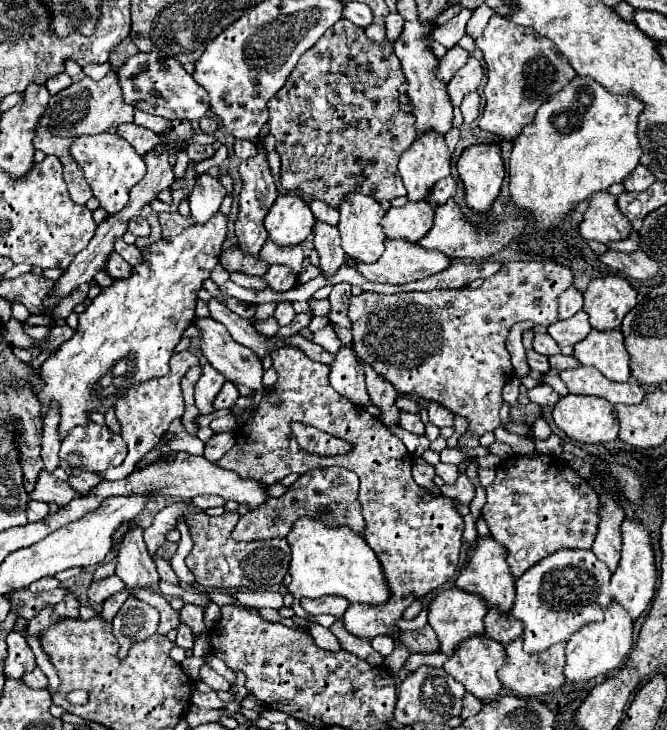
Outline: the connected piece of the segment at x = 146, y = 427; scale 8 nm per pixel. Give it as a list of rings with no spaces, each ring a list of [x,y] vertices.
[[[180,351],[174,353],[170,357],[170,373],[164,377],[156,377],[144,383],[138,383],[130,389],[130,393],[122,399],[118,399],[116,403],[116,419],[122,425],[122,439],[128,443],[128,455],[124,459],[124,463],[120,467],[116,467],[114,471],[104,471],[102,477],[106,481],[114,481],[114,479],[122,479],[128,477],[128,473],[134,469],[134,465],[154,447],[158,445],[160,437],[166,433],[168,425],[174,419],[180,419],[184,413],[184,399],[182,399],[182,389],[180,389],[180,381],[186,375],[186,371],[198,363],[198,357],[192,351]]]

